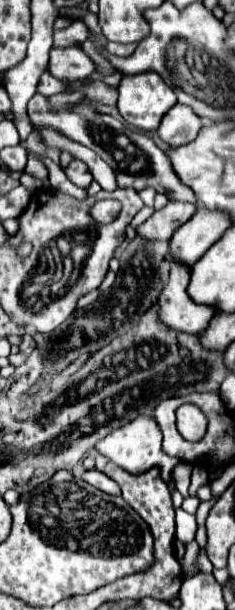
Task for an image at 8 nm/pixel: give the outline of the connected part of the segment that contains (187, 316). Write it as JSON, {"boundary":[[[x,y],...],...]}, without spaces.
{"boundary":[[[170,261],[170,281],[158,297],[160,301],[158,315],[162,317],[162,323],[170,329],[186,333],[202,333],[210,325],[218,309],[210,305],[200,305],[190,299],[190,295],[186,293],[190,273],[192,273],[190,265]]]}

